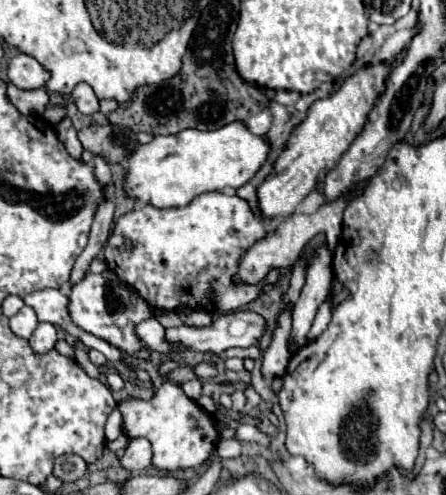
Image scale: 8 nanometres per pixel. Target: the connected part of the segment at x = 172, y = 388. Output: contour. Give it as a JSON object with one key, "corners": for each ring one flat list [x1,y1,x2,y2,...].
{"corners":[[162,383,160,389,156,389,152,399,138,399,138,397,126,397,118,401,118,409,124,419,124,435,130,439,146,437,152,443,152,467,160,471,178,471,188,467,198,467,206,463,220,441,220,431,214,419,190,397,184,395,184,391,174,383]]}

